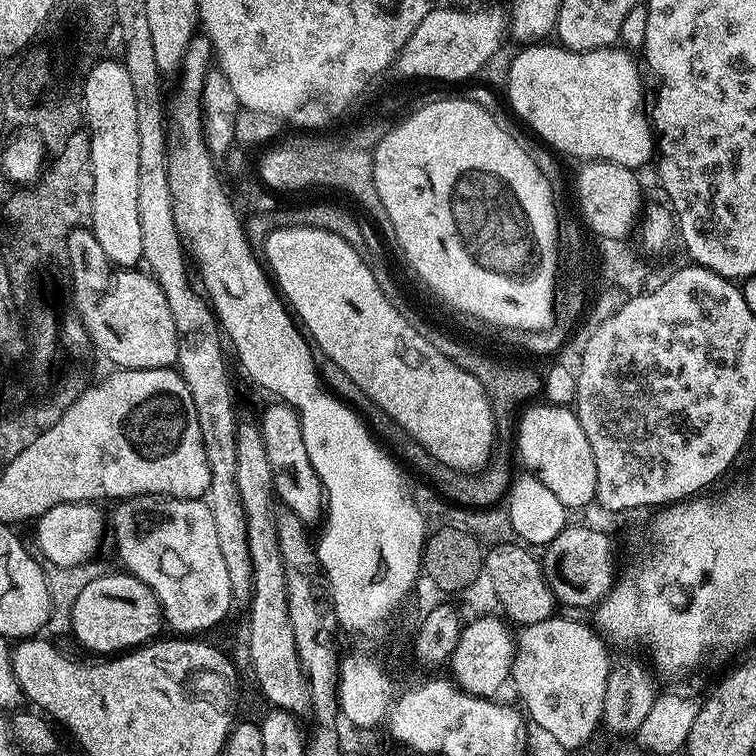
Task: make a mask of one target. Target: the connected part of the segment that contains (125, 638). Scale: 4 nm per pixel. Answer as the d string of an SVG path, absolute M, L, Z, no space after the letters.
M123 570L103 574L94 578L88 586L83 587L73 604L71 612L71 635L84 648L92 652L108 652L104 654L120 654L125 650L135 650L149 642L155 641L161 635L162 613L156 595L136 576L129 576Z

